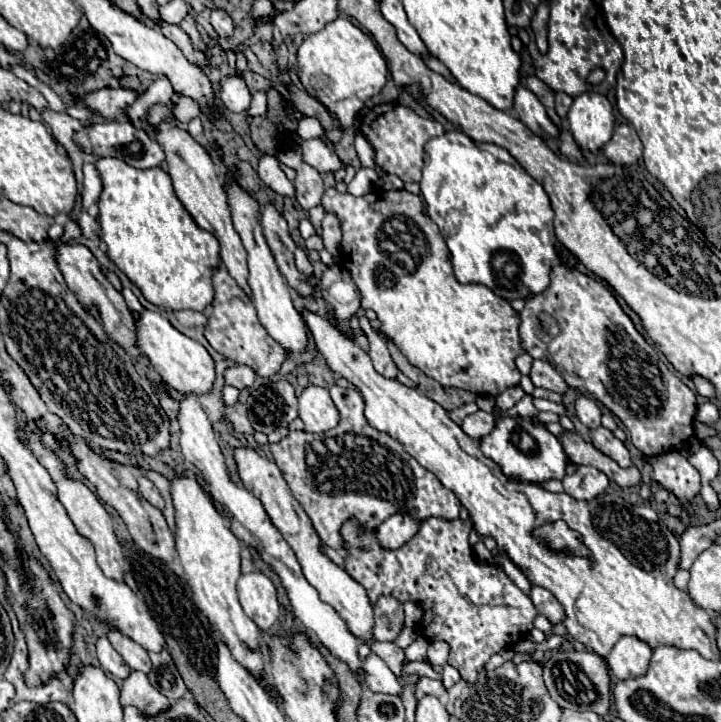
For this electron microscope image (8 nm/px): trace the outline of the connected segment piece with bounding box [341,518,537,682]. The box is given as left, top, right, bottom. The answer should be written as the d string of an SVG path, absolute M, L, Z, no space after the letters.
M429 518L421 524L419 534L413 536L405 546L399 550L383 550L379 546L379 540L375 538L373 530L361 532L361 528L355 522L345 522L341 528L345 548L349 550L347 560L345 560L345 570L351 578L355 578L361 586L365 586L371 604L383 594L395 596L399 602L407 600L417 600L423 608L423 622L421 622L421 632L427 640L445 640L451 646L449 654L449 664L459 670L459 674L475 682L479 670L485 666L485 662L505 650L513 648L517 642L521 642L531 630L533 630L533 620L537 616L537 610L527 594L523 594L515 582L505 574L501 566L495 564L481 564L477 562L471 544L467 542L469 532L473 530L469 520L441 520L441 518Z

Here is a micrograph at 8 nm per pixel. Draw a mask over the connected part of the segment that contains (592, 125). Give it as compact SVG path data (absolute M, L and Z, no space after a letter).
M585 92L573 100L569 110L569 130L585 152L601 150L613 134L615 116L609 100L595 92Z

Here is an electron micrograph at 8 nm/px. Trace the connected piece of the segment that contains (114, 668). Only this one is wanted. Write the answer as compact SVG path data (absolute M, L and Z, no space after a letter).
M105 636L97 638L97 644L95 644L95 646L97 646L97 658L99 658L103 670L111 672L113 676L117 676L117 678L121 678L121 680L129 676L131 668L123 662L123 658L119 656L119 652L111 646L111 642L109 642Z

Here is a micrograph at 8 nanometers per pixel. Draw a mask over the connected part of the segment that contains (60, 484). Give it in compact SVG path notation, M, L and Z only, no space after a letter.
M25 432L25 440L29 442L29 448L31 448L33 454L37 456L37 460L49 470L53 482L57 484L59 500L61 500L61 504L65 506L65 510L67 510L71 522L75 524L77 532L93 544L95 554L97 554L97 564L99 564L99 568L103 570L103 574L105 574L107 578L115 578L115 580L123 582L123 580L125 580L125 572L129 570L129 562L125 560L125 556L123 556L123 552L121 552L121 544L119 544L119 540L117 540L117 536L115 536L115 532L113 532L113 522L111 522L109 514L105 512L103 504L99 502L99 498L97 498L83 482L71 480L71 478L67 476L67 470L65 470L63 462L61 462L53 452L49 452L47 448L43 448L39 436Z

